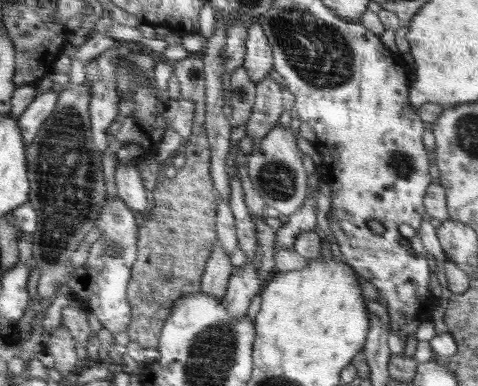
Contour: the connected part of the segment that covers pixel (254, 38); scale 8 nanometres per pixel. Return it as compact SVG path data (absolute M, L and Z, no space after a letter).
M255 19L251 28L248 28L246 55L242 64L255 84L262 81L264 76L273 70L271 43L264 29L261 28L261 22L261 19Z

